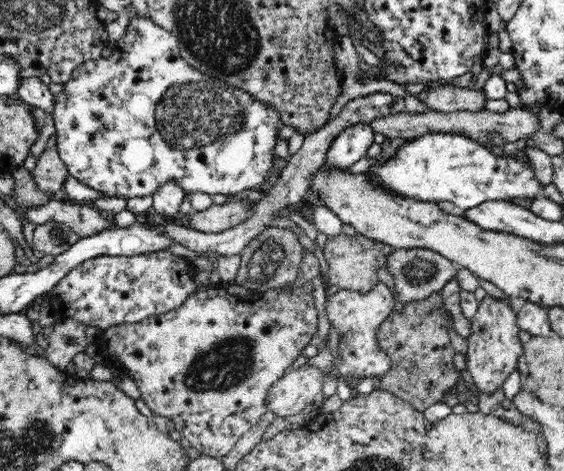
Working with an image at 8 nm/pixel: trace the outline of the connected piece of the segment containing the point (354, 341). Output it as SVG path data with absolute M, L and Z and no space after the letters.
M379 283L368 293L339 289L333 295L327 296L325 314L338 335L339 346L339 354L334 357L335 372L339 377L333 379L347 384L347 378L379 378L388 372L391 360L387 353L381 351L375 334L379 324L389 318L393 309L393 294L384 283Z

